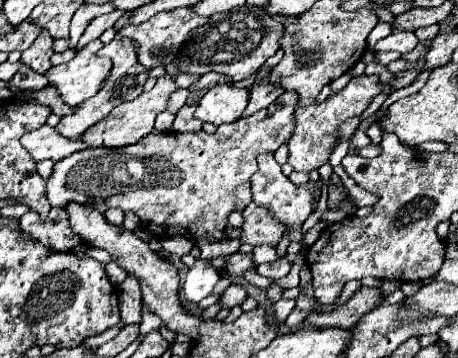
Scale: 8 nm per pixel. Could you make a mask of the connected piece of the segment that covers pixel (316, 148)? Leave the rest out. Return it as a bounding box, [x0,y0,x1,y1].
[288,69,420,173]

